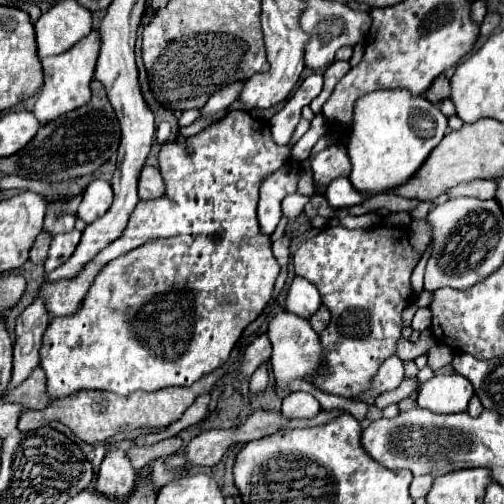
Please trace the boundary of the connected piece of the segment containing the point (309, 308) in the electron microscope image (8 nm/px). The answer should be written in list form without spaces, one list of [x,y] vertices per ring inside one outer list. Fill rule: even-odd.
[[[296,277],[290,285],[288,297],[286,297],[286,311],[302,317],[302,319],[310,319],[322,305],[322,297],[318,293],[318,289],[308,283],[302,277]]]

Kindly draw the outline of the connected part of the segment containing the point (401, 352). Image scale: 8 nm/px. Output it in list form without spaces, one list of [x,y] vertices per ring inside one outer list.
[[[426,329],[424,333],[420,333],[420,339],[418,339],[416,343],[410,343],[410,341],[406,341],[404,337],[398,339],[396,355],[398,355],[402,361],[410,361],[410,359],[416,359],[418,355],[424,355],[434,343],[436,343],[436,341],[434,341],[432,333]]]

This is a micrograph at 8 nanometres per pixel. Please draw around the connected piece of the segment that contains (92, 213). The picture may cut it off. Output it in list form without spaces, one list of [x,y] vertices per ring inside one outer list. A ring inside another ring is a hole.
[[[94,179],[82,195],[78,217],[84,219],[86,223],[92,223],[98,217],[102,217],[110,205],[112,205],[112,187],[110,187],[110,183],[102,181],[102,179]]]

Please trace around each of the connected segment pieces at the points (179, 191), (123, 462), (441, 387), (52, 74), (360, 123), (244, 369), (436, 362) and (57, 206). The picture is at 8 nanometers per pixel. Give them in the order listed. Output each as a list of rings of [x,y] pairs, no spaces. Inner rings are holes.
[[[230,111],[220,123],[206,127],[204,131],[200,131],[194,137],[188,137],[184,145],[178,145],[176,141],[164,143],[162,151],[160,151],[160,173],[164,177],[166,183],[166,195],[176,201],[176,205],[180,207],[180,219],[188,219],[190,221],[190,235],[178,235],[178,237],[168,237],[162,241],[162,247],[152,247],[152,241],[112,259],[108,265],[104,265],[100,269],[100,273],[96,275],[94,283],[90,285],[86,297],[84,297],[84,305],[80,305],[80,309],[72,315],[66,317],[54,317],[48,323],[48,329],[42,337],[42,347],[40,347],[40,367],[46,373],[46,395],[52,399],[60,399],[60,397],[68,397],[76,391],[82,389],[100,389],[100,391],[112,391],[118,395],[130,395],[138,389],[142,391],[154,391],[154,389],[162,389],[162,387],[172,387],[172,385],[192,385],[196,381],[200,381],[204,375],[212,373],[214,369],[222,367],[232,349],[236,347],[238,339],[242,337],[242,331],[254,321],[258,319],[258,315],[264,311],[264,307],[268,305],[272,291],[274,291],[274,283],[276,277],[280,273],[280,267],[272,255],[270,249],[270,237],[260,233],[258,227],[258,219],[256,219],[256,205],[258,205],[258,191],[260,191],[260,183],[272,175],[274,171],[278,171],[280,167],[286,165],[290,149],[288,147],[276,147],[272,137],[270,137],[270,125],[266,121],[258,121],[252,115],[244,113],[244,111]],[[183,199],[189,200],[189,205],[182,205]]]
[[[110,447],[96,479],[96,491],[106,493],[108,497],[124,499],[132,491],[136,481],[136,471],[126,451],[118,447]]]
[[[434,375],[418,389],[418,407],[434,413],[458,413],[466,411],[468,401],[474,395],[472,383],[458,375]]]
[[[92,31],[86,41],[74,45],[70,51],[42,59],[44,67],[44,87],[38,95],[38,101],[32,109],[34,117],[46,125],[56,117],[70,113],[72,109],[86,105],[90,101],[90,81],[94,79],[94,63],[96,63],[96,31]]]
[[[404,89],[372,91],[360,97],[352,133],[348,135],[348,155],[352,157],[350,183],[368,197],[404,185],[424,165],[432,149],[446,135],[446,129],[448,123],[440,107],[428,103],[426,97],[412,97]]]
[[[260,335],[256,337],[250,347],[244,353],[242,365],[240,365],[240,373],[242,375],[252,375],[262,363],[266,363],[272,355],[272,343],[268,339],[268,335]]]
[[[434,345],[428,351],[428,365],[432,367],[432,371],[438,371],[440,367],[448,365],[454,357],[454,351],[448,345]]]
[[[52,201],[44,219],[44,229],[52,235],[70,232],[75,228],[76,217],[74,215],[60,215],[64,201]]]

